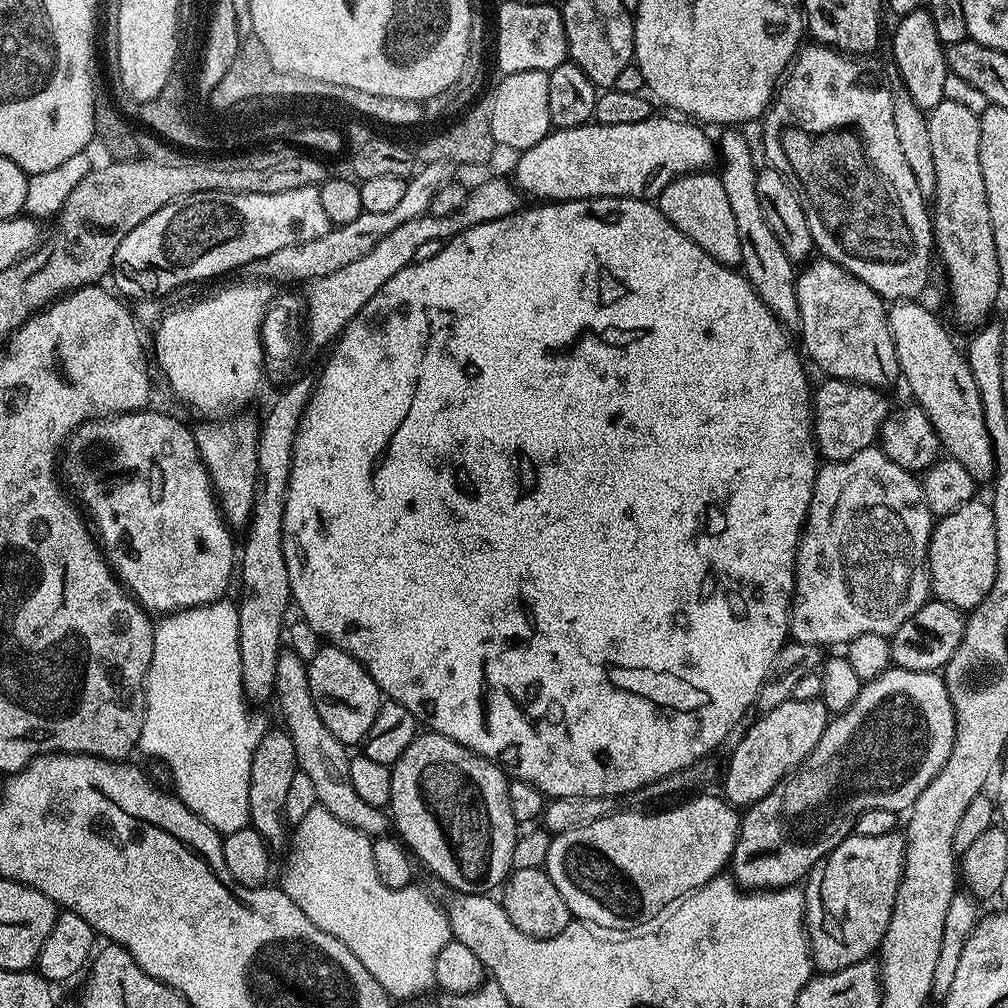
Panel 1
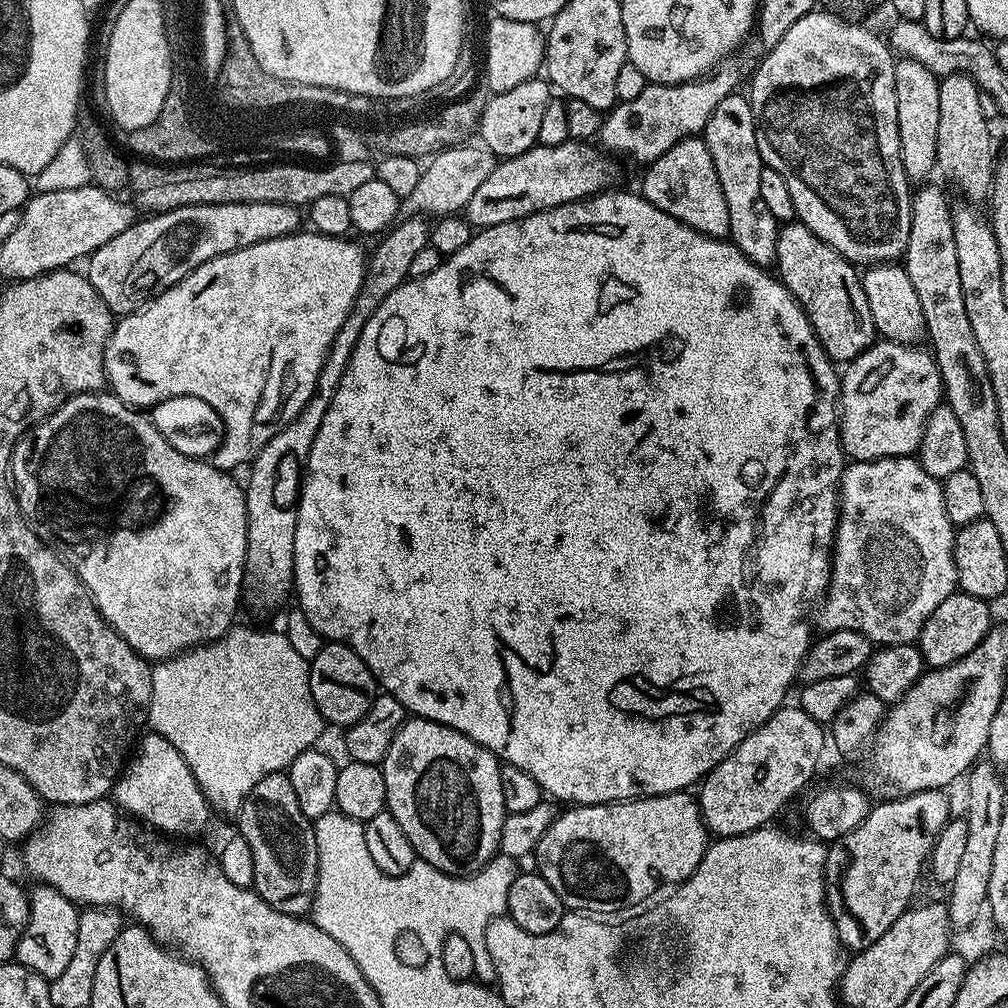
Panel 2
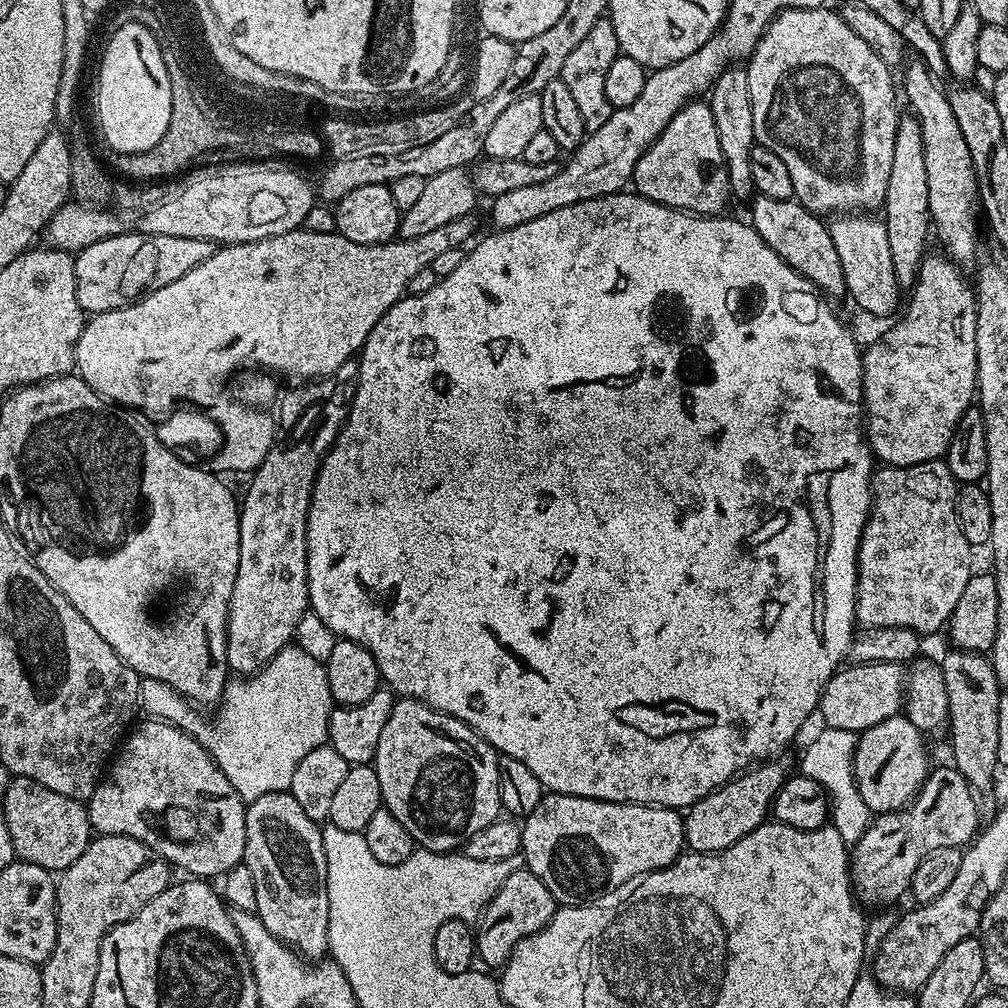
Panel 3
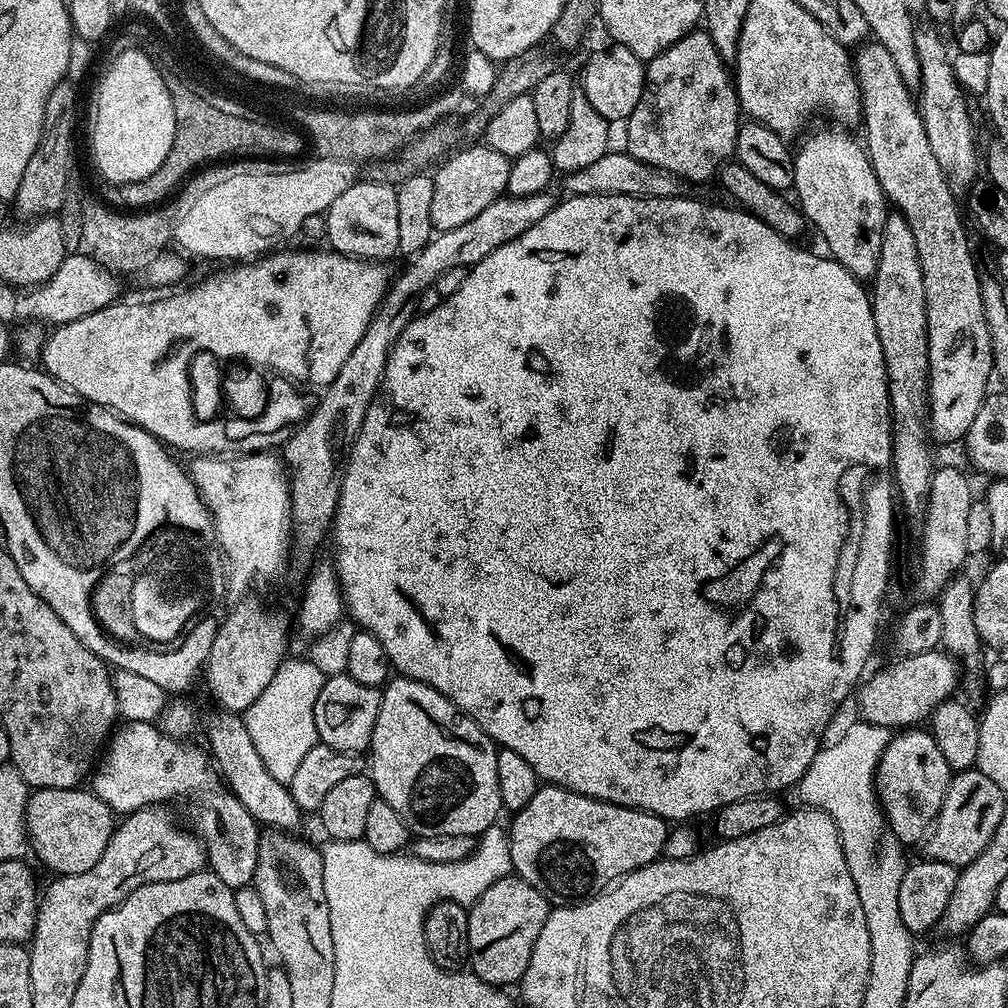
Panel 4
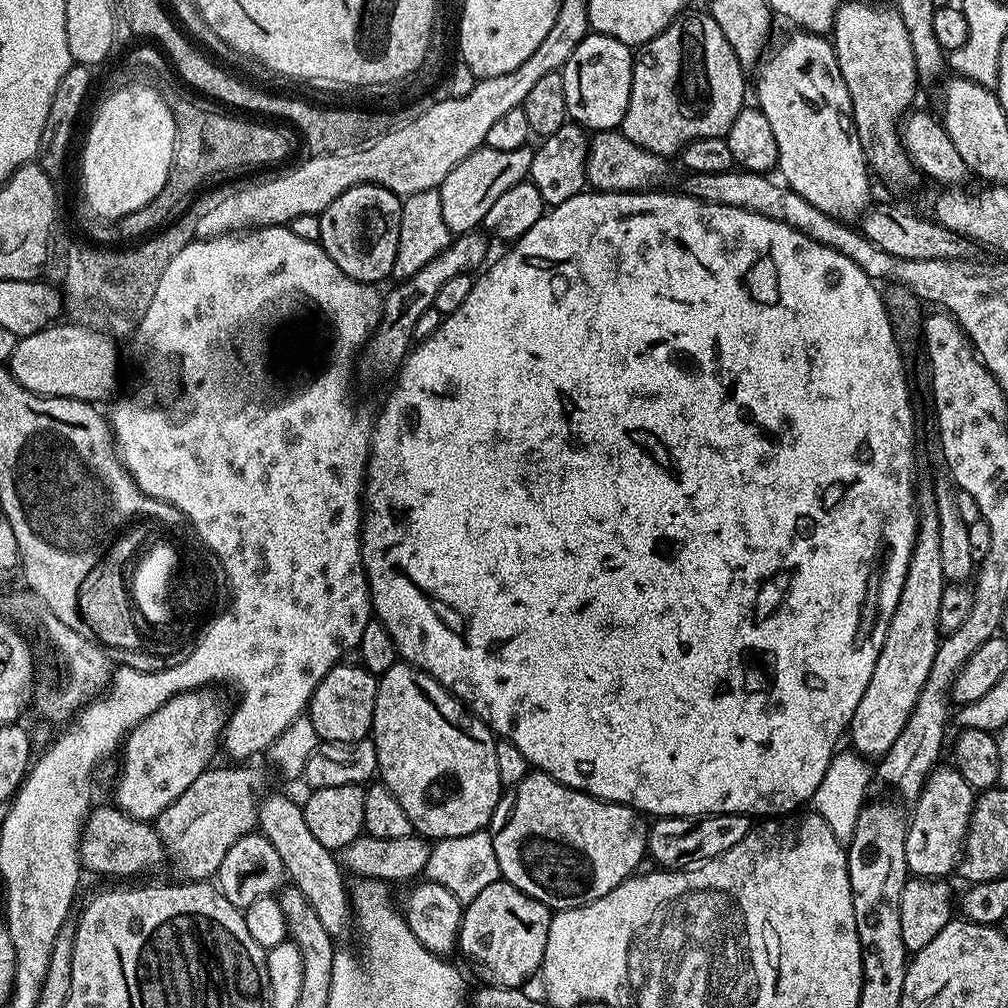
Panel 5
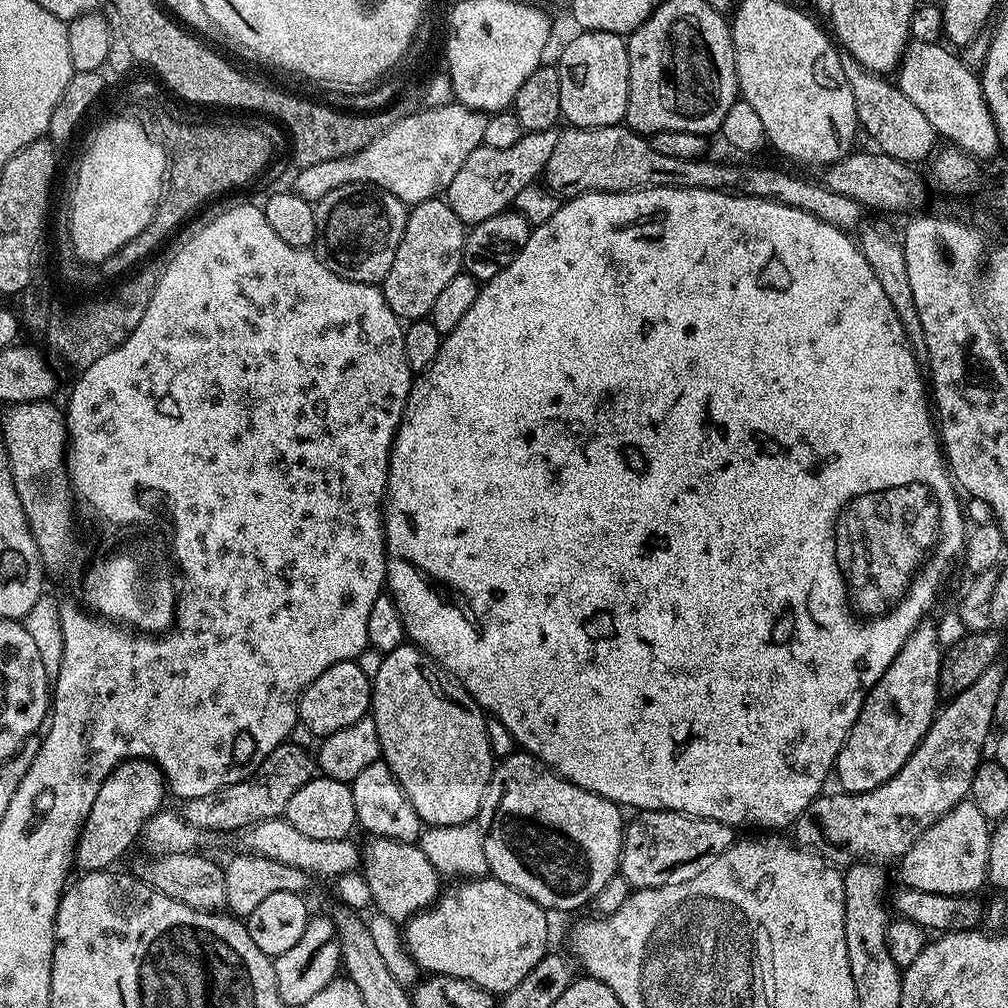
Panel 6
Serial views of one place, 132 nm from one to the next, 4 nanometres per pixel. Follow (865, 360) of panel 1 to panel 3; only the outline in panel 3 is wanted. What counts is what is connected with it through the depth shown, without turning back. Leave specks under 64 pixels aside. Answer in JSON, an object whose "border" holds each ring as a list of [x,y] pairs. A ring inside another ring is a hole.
{"border":[[[756,194],[751,197],[752,228],[802,278],[811,282],[825,297],[845,295],[842,262],[838,258],[838,249],[834,247],[831,227],[823,224],[821,217],[811,212],[799,200],[783,200],[782,198],[766,198]]]}

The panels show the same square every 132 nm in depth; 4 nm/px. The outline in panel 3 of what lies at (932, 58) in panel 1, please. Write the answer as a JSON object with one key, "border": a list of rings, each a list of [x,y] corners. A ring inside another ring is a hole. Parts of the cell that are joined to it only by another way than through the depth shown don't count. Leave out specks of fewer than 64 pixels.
{"border":[[[911,114],[901,115],[896,126],[894,162],[890,162],[890,182],[882,205],[882,219],[886,226],[886,238],[890,238],[890,258],[894,261],[894,274],[901,289],[911,289],[926,255],[924,247],[928,244],[928,236],[930,240],[926,154],[922,146],[920,124]]]}

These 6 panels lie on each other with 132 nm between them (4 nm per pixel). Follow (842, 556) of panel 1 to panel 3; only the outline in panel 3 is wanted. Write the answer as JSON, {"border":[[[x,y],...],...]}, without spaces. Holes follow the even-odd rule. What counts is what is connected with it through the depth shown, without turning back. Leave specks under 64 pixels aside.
{"border":[[[943,459],[905,468],[880,466],[872,478],[872,508],[856,555],[856,618],[863,627],[902,626],[921,634],[947,625],[966,582],[974,575],[973,545],[966,542],[956,517],[958,481]]]}

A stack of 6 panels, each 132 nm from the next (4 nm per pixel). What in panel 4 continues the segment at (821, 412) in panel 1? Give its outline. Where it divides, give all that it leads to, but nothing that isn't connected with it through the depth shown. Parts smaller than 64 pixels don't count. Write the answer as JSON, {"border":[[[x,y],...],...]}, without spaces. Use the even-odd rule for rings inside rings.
{"border":[[[868,42],[855,53],[856,77],[860,87],[862,109],[862,143],[872,163],[874,174],[884,191],[884,198],[895,211],[910,222],[914,230],[914,242],[918,242],[918,262],[922,266],[922,282],[926,286],[926,326],[928,327],[928,426],[933,441],[944,444],[963,441],[978,415],[985,396],[989,395],[988,379],[993,379],[992,343],[986,326],[986,310],[982,306],[982,275],[976,269],[972,248],[968,245],[968,232],[964,229],[962,208],[956,205],[957,193],[946,182],[934,150],[930,150],[930,138],[926,138],[926,126],[920,117],[917,97],[913,89],[902,82],[894,58],[881,44]]]}

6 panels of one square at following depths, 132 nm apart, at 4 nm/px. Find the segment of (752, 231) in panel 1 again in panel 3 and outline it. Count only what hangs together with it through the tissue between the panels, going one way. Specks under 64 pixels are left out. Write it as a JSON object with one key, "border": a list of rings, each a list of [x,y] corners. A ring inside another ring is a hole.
{"border":[[[747,67],[727,68],[713,82],[707,103],[714,114],[714,126],[718,126],[718,142],[722,145],[722,154],[726,158],[729,193],[735,199],[737,196],[738,199],[747,201],[754,192],[750,178],[750,150],[756,144],[754,110],[750,106],[750,82]]]}

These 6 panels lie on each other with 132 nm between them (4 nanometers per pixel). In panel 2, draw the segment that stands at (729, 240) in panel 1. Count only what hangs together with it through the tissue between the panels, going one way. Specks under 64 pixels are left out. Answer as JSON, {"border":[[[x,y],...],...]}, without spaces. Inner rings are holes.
{"border":[[[688,136],[680,140],[666,154],[652,161],[643,169],[642,195],[658,210],[678,218],[686,226],[698,230],[704,236],[724,238],[730,230],[730,213],[726,210],[726,194],[722,194],[722,182],[718,182],[718,170],[714,170],[714,158],[700,136]]]}

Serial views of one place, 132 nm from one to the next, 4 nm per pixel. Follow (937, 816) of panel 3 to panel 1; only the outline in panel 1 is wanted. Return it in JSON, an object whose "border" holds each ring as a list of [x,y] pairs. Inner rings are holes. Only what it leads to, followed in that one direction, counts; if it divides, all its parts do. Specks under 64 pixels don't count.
{"border":[[[899,831],[878,834],[878,838],[850,834],[808,873],[803,885],[804,926],[808,929],[813,965],[821,973],[846,970],[846,966],[869,959],[879,949],[890,926],[890,914],[894,910],[894,898],[902,878],[904,845],[903,835]]]}

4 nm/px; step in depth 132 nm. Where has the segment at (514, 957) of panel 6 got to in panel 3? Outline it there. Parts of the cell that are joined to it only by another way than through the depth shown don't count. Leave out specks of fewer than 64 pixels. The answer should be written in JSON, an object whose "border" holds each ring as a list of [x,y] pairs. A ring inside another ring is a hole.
{"border":[[[527,866],[514,870],[514,874],[502,882],[498,894],[494,894],[494,898],[480,913],[478,927],[474,932],[479,963],[499,969],[508,961],[514,946],[518,946],[522,938],[542,930],[551,922],[557,907],[556,899],[550,890],[546,890],[546,882],[542,882],[538,874],[531,872]]]}

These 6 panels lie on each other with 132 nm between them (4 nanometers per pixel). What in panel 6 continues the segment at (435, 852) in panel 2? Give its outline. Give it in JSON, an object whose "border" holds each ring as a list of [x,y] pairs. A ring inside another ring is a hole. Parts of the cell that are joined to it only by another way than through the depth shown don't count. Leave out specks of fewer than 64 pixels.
{"border":[[[411,642],[383,653],[383,660],[374,668],[371,681],[370,715],[374,726],[378,726],[381,757],[390,766],[406,798],[410,798],[418,818],[428,826],[473,823],[484,804],[488,783],[494,780],[494,757],[486,734],[484,709],[459,680],[452,679],[427,652]]]}

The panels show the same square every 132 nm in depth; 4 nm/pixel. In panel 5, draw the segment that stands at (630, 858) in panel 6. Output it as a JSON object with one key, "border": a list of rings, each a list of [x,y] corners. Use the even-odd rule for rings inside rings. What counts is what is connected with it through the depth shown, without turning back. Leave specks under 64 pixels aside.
{"border":[[[718,814],[695,818],[666,816],[657,819],[649,827],[647,855],[664,870],[691,868],[718,858],[726,850],[738,846],[738,842],[742,842],[742,838],[746,838],[746,834],[753,827],[753,821],[742,814]]]}

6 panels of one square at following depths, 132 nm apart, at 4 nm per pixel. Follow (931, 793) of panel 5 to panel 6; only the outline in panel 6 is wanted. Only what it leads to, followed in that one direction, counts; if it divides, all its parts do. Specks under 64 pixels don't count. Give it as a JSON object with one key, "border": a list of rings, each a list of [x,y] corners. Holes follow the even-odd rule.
{"border":[[[971,802],[959,804],[938,822],[934,822],[934,826],[930,826],[930,830],[926,830],[926,834],[922,834],[922,838],[918,838],[918,842],[914,842],[912,849],[899,861],[900,876],[907,887],[919,892],[942,896],[971,897],[980,887],[985,887],[988,879],[988,855],[991,845],[990,821],[984,817],[982,810],[978,810],[978,806]]]}

